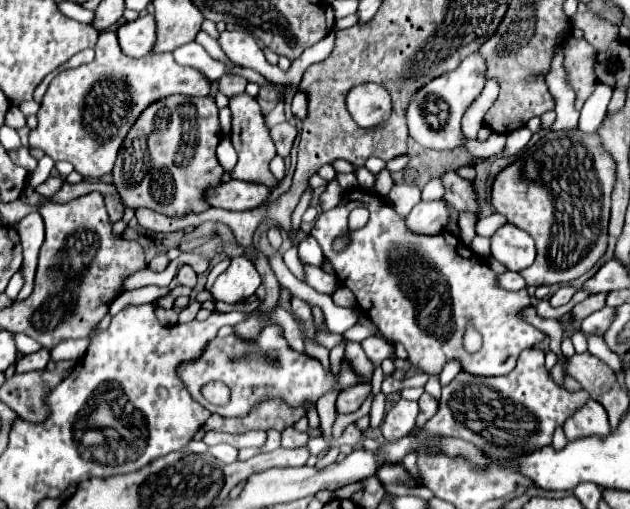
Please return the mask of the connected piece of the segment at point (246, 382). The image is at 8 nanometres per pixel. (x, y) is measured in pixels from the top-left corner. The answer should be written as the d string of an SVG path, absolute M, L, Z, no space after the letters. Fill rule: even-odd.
M279 325L265 327L257 339L243 339L239 335L229 335L223 339L215 337L207 343L199 357L183 361L177 367L177 377L197 403L221 417L245 417L267 399L281 399L289 407L303 407L305 413L309 413L309 405L317 405L325 393L341 393L361 381L347 359L341 359L339 373L333 373L333 369L325 369L319 359L291 349ZM207 381L223 381L231 389L231 401L225 407L209 405L209 401L203 399L201 385Z

